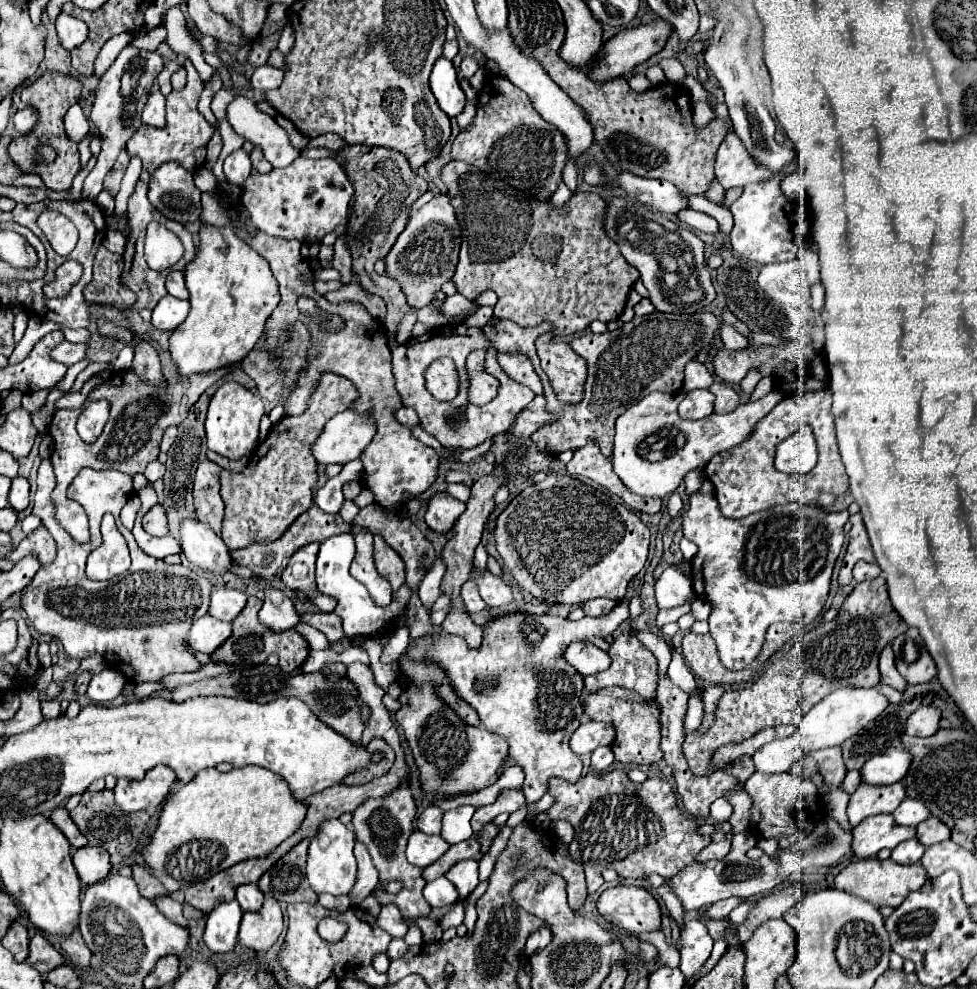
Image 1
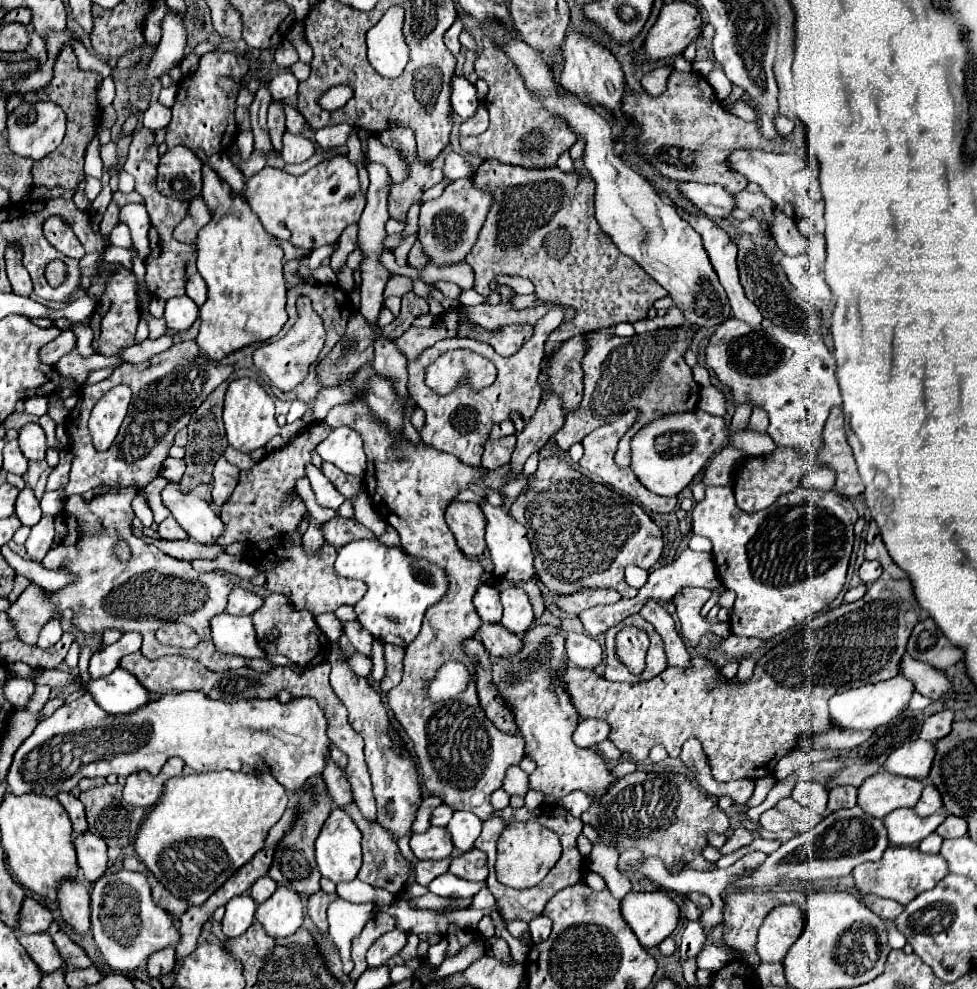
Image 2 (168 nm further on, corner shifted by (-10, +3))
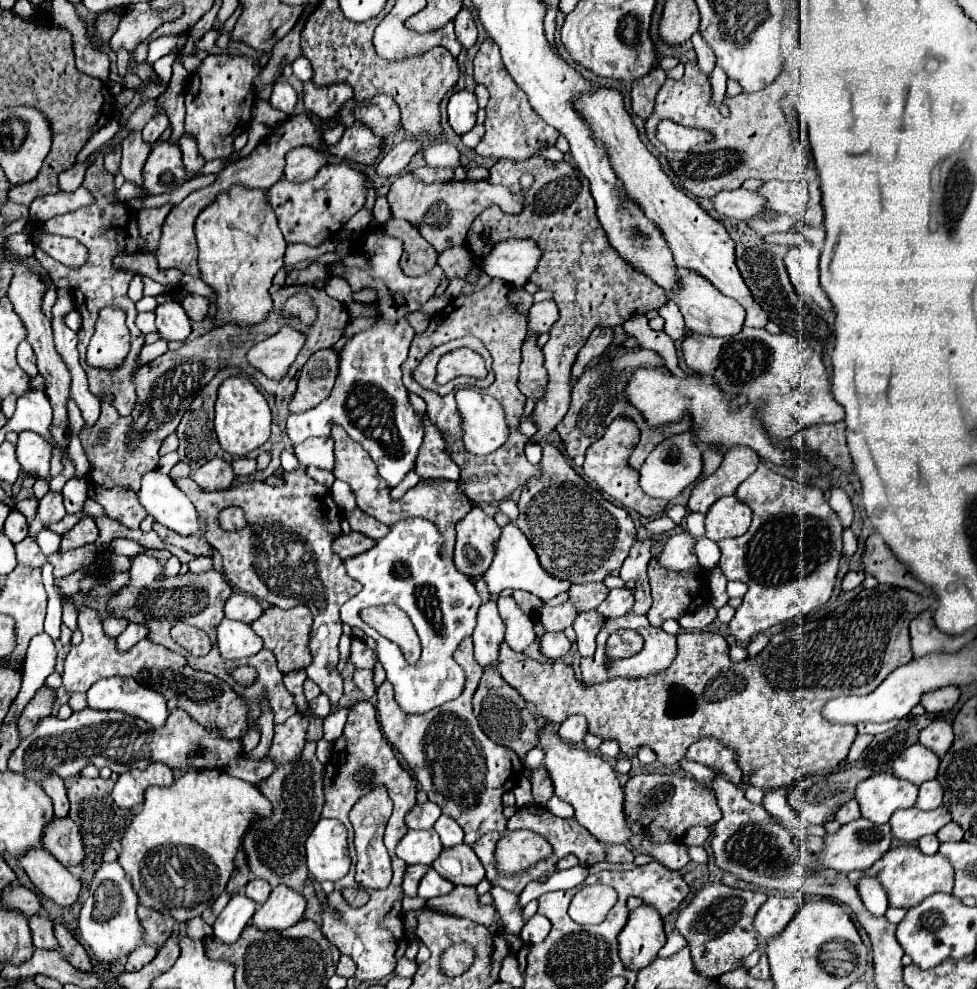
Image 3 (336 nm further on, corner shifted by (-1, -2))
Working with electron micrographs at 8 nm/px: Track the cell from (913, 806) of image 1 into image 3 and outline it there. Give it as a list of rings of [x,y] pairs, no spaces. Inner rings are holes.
[[[929,780],[919,786],[919,798],[915,806],[919,810],[935,810],[937,806],[941,806],[941,798],[943,798],[943,788],[933,780]]]

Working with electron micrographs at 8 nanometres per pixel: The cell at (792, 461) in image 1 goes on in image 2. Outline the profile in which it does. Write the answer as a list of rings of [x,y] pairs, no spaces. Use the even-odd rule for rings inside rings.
[[[730,317],[706,345],[706,363],[718,381],[730,387],[736,403],[748,401],[768,413],[768,435],[776,445],[794,445],[808,457],[822,447],[822,427],[832,407],[842,405],[836,383],[836,361],[818,333],[792,333],[784,327],[750,327]]]

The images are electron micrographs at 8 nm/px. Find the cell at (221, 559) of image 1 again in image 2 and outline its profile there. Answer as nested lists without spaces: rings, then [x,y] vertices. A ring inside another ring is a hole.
[[[170,481],[160,495],[164,507],[170,509],[170,515],[196,543],[208,545],[222,535],[224,523],[214,513],[214,509],[200,497],[184,493],[180,489],[180,483]]]

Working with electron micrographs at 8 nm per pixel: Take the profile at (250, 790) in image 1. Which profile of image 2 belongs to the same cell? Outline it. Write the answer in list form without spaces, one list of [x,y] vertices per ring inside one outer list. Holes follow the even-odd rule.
[[[210,771],[210,773],[192,773],[168,779],[160,797],[160,803],[144,819],[136,839],[134,849],[150,873],[174,895],[184,899],[190,905],[202,905],[224,881],[246,865],[262,847],[268,835],[268,829],[280,821],[288,805],[286,789],[272,779],[268,773],[234,773],[234,771]]]

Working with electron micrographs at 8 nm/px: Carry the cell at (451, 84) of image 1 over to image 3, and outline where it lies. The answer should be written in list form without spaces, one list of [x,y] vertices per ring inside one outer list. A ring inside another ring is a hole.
[[[467,90],[455,92],[449,98],[447,112],[449,112],[449,124],[459,136],[469,132],[475,126],[475,114],[477,114],[477,98],[475,98],[475,94],[467,92]]]

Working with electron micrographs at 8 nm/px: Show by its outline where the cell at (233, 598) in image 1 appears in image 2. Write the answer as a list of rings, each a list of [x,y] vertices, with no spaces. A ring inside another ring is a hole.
[[[234,587],[230,597],[228,597],[228,607],[226,611],[230,615],[252,615],[254,611],[258,611],[262,607],[264,599],[258,597],[252,591],[246,591],[242,587]]]

